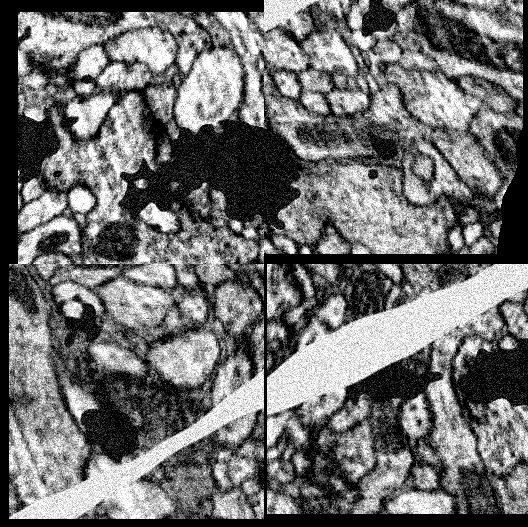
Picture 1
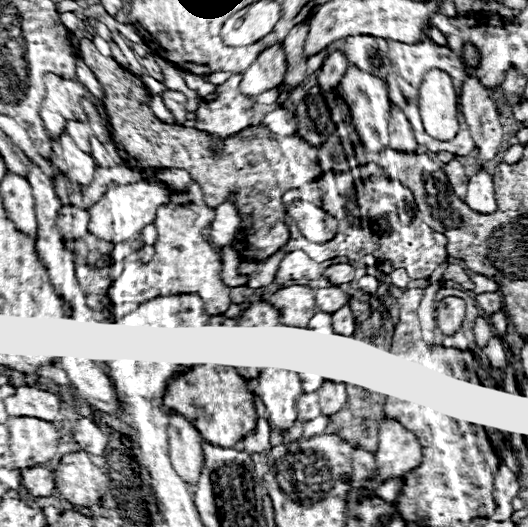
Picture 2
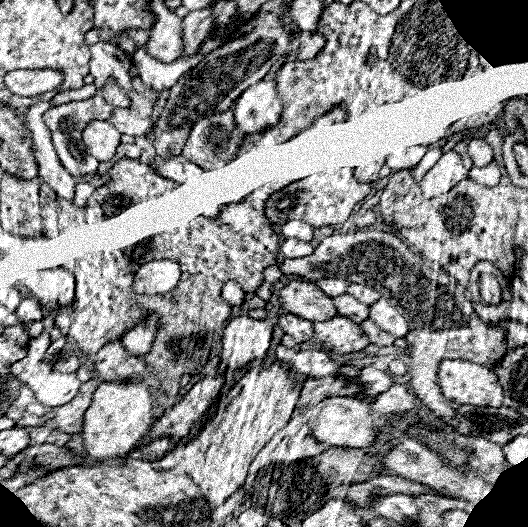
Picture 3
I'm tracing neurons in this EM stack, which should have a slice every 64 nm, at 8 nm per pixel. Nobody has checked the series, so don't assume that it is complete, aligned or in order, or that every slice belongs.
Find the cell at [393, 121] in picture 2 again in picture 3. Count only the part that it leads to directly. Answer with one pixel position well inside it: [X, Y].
[258, 106]

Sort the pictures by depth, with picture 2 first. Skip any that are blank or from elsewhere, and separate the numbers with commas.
2, 1, 3

